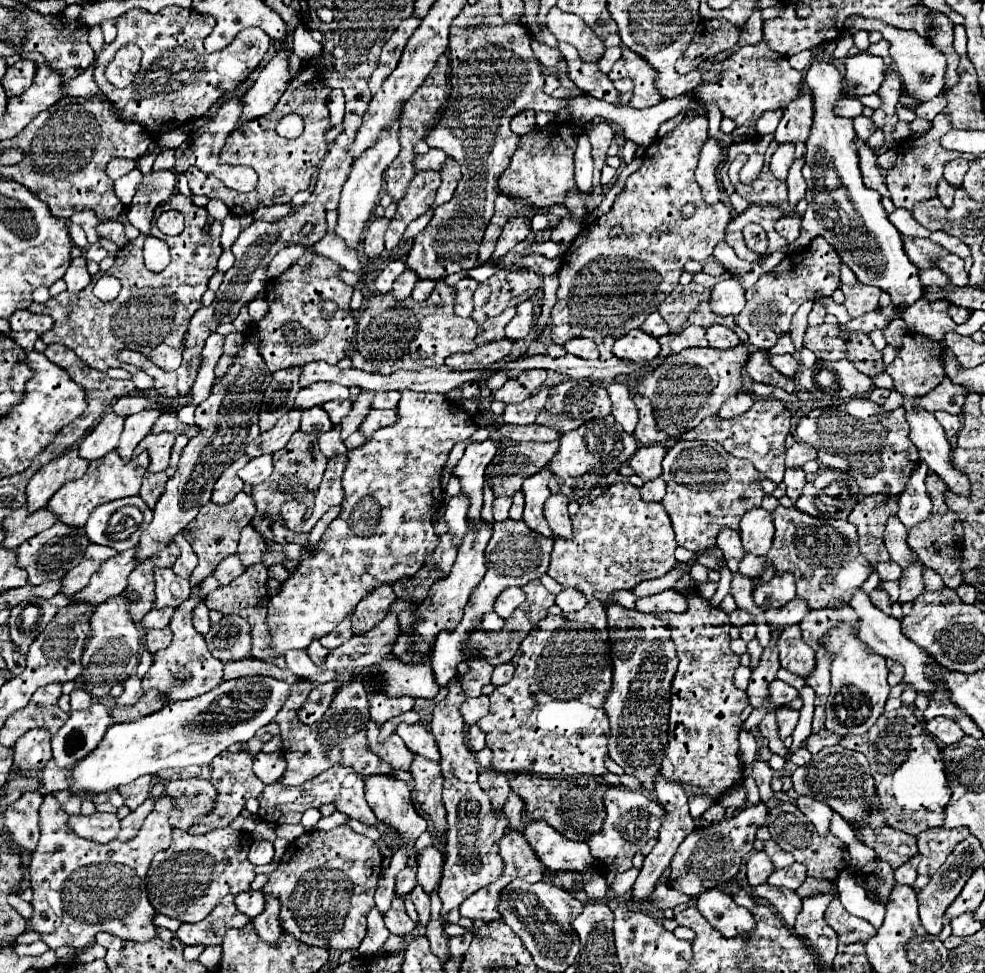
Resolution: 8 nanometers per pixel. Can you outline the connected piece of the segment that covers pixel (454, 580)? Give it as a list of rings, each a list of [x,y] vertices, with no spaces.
[[[480,521],[478,529],[470,529],[470,523],[468,523],[468,531],[466,531],[466,537],[462,539],[462,545],[458,549],[458,557],[456,557],[456,561],[452,565],[452,571],[442,581],[436,581],[430,587],[428,597],[418,607],[418,617],[422,617],[422,619],[414,627],[414,633],[422,635],[422,639],[424,639],[424,641],[418,641],[418,651],[428,653],[428,649],[432,647],[436,635],[440,631],[444,631],[444,629],[448,629],[448,631],[454,629],[458,625],[458,621],[462,619],[464,605],[466,605],[472,589],[482,581],[484,571],[486,571],[484,549],[486,549],[486,545],[490,541],[490,533],[492,533],[492,525],[486,523],[486,521]]]

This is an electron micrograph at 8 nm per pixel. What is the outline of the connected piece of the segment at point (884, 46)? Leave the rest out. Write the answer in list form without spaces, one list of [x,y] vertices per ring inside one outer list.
[[[882,39],[880,43],[876,43],[876,45],[870,45],[870,47],[866,49],[866,53],[872,53],[872,55],[880,55],[880,57],[884,59],[884,63],[886,63],[886,69],[888,69],[888,65],[890,65],[890,61],[892,61],[892,57],[890,57],[888,49],[890,49],[890,43]]]

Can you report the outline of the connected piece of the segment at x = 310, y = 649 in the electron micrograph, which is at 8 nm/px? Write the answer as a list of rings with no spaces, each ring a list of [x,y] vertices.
[[[314,639],[314,641],[312,641],[308,647],[306,647],[306,653],[310,655],[310,659],[312,659],[314,663],[322,663],[328,651],[326,651],[326,649],[324,649],[324,647],[318,643],[318,639]]]

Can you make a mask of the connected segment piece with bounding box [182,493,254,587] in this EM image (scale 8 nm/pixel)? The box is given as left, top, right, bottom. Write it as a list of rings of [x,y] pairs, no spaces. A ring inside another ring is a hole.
[[[238,493],[226,505],[214,505],[212,501],[208,501],[198,511],[198,517],[194,521],[190,521],[190,525],[186,525],[186,529],[182,531],[184,537],[190,541],[190,545],[194,547],[194,553],[198,555],[198,567],[190,575],[190,587],[196,587],[200,581],[204,581],[208,575],[212,575],[212,571],[224,557],[236,553],[238,535],[252,521],[252,517],[254,517],[254,501],[246,493]]]

